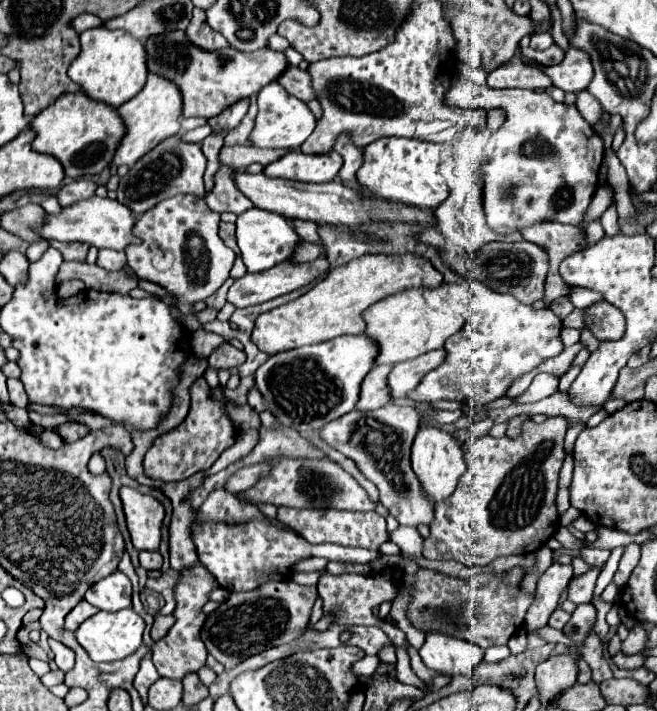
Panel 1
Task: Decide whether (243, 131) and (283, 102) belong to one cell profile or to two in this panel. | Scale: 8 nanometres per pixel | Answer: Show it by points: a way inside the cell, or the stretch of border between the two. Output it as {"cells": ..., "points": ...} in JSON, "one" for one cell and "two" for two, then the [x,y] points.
{"cells":"two","points":[[252,146],[250,135],[254,129],[254,126],[256,125],[256,118],[259,113],[257,101],[258,94]]}

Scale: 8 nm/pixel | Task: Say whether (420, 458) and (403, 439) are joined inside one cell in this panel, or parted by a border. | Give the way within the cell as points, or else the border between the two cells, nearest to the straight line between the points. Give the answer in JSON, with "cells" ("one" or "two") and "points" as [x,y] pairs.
{"cells":"two","points":[[421,425],[411,447],[411,467],[417,476],[418,482],[421,484],[422,492],[434,502]]}

